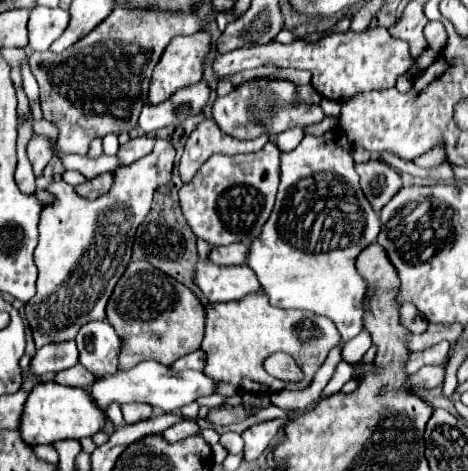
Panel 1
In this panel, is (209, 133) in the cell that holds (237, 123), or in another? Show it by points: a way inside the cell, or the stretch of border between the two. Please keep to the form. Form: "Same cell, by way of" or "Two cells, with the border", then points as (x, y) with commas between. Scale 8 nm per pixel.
Two cells, with the border (213, 119), (226, 135), (234, 137), (234, 139), (255, 139), (265, 132), (268, 132), (273, 137)

